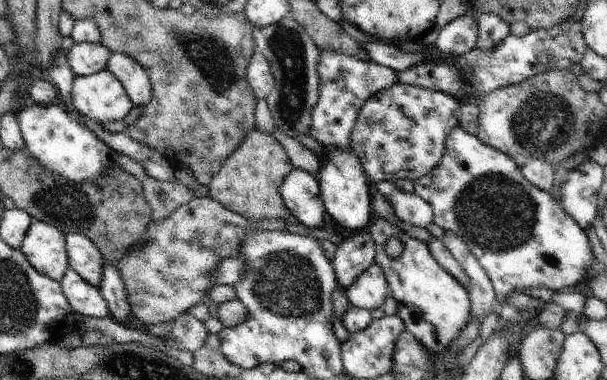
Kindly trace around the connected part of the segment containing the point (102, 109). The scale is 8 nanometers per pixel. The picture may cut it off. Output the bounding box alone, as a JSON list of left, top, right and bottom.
[71,69,133,123]

